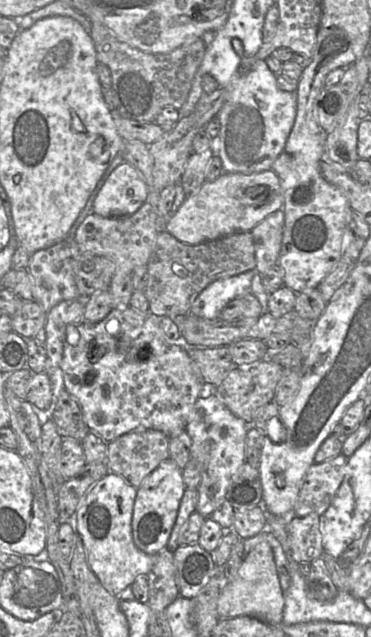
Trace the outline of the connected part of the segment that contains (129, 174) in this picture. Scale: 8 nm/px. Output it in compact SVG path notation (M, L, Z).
M127 161L118 165L99 191L93 213L103 217L126 217L146 202L148 187L137 169Z

